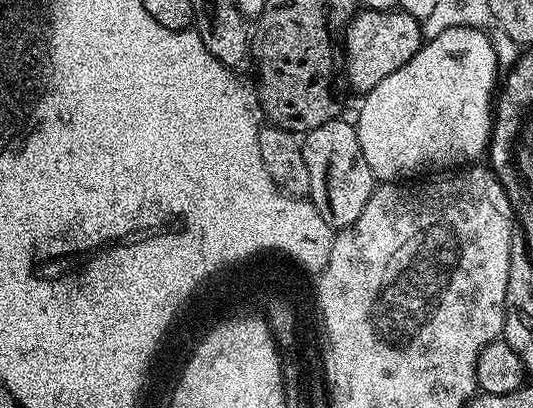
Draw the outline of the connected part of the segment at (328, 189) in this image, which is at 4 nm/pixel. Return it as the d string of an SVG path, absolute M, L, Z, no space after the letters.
M334 119L323 123L323 127L315 127L304 134L301 141L303 163L307 163L309 176L308 200L335 231L346 229L363 215L363 207L367 207L367 199L375 188L375 178L363 160L356 128L341 120Z

